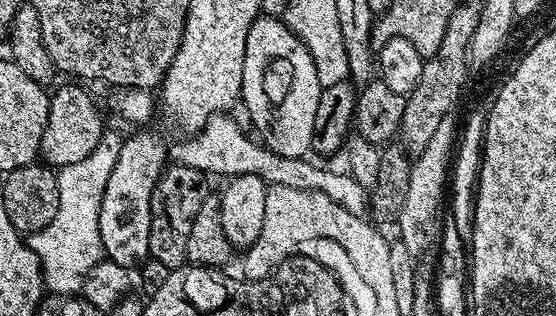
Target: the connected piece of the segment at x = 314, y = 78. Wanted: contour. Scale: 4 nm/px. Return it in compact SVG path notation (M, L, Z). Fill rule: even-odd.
M257 16L246 34L240 94L250 110L252 128L272 140L270 148L277 157L303 157L311 149L320 91L318 70L307 43L283 19Z

